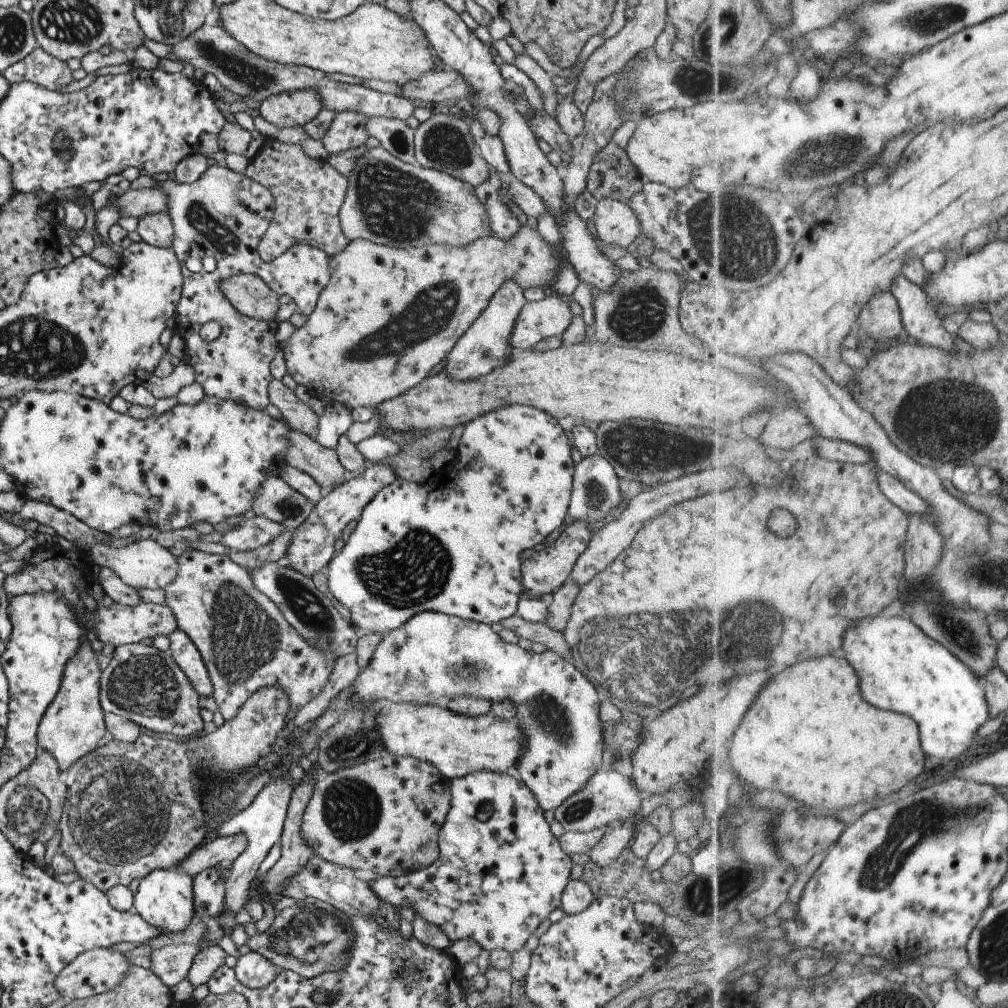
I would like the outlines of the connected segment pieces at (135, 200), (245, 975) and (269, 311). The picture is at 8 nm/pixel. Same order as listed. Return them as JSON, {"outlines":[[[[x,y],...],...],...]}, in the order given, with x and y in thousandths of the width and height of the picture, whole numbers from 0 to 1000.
{"outlines":[[[[159,187],[127,188],[119,194],[115,194],[109,202],[113,202],[117,206],[118,216],[131,214],[139,217],[145,212],[165,211],[165,208],[167,208],[167,196]]],[[[248,943],[247,946],[242,946],[235,951],[234,959],[231,961],[234,971],[250,982],[266,978],[277,963],[266,950],[262,950],[256,944]]],[[[234,272],[224,278],[218,278],[217,286],[239,312],[254,317],[273,318],[278,306],[278,292],[255,273]]]]}

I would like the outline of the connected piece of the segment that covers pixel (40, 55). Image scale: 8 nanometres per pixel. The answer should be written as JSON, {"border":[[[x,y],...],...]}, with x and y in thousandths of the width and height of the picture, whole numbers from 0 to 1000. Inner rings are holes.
{"border":[[[37,47],[24,60],[6,67],[2,75],[9,83],[18,83],[22,79],[28,79],[34,80],[35,83],[47,89],[59,91],[73,80],[71,71],[67,61],[54,58],[46,50]]]}

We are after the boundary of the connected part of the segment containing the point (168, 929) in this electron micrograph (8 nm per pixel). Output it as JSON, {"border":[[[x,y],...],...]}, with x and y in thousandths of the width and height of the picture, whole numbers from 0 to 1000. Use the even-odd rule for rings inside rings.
{"border":[[[175,862],[151,863],[146,869],[139,871],[136,885],[132,887],[132,903],[147,917],[155,919],[162,926],[161,933],[166,934],[166,929],[185,923],[194,912],[191,897],[191,870],[179,867]]]}

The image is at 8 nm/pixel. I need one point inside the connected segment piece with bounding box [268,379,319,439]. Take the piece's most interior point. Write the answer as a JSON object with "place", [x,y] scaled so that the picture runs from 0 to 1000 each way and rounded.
{"place":[297,413]}

